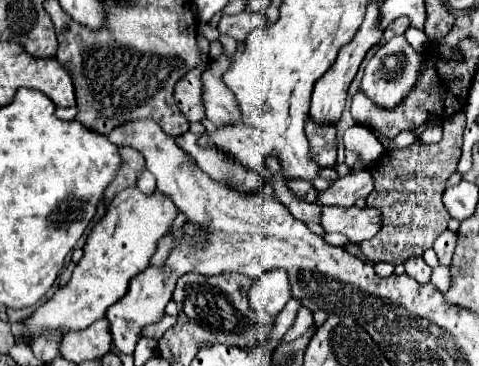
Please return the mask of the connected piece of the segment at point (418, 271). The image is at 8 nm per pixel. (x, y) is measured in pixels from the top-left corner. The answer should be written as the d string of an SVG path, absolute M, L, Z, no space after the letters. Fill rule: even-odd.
M407 258L407 262L403 264L405 266L405 272L415 278L417 282L429 282L429 276L431 276L431 268L425 264L423 258Z

